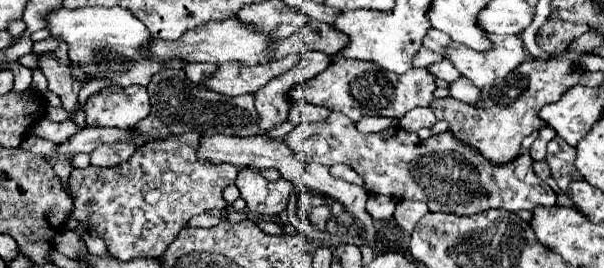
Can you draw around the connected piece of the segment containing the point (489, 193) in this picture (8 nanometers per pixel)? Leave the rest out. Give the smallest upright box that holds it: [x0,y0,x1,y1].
[279,111,557,215]

